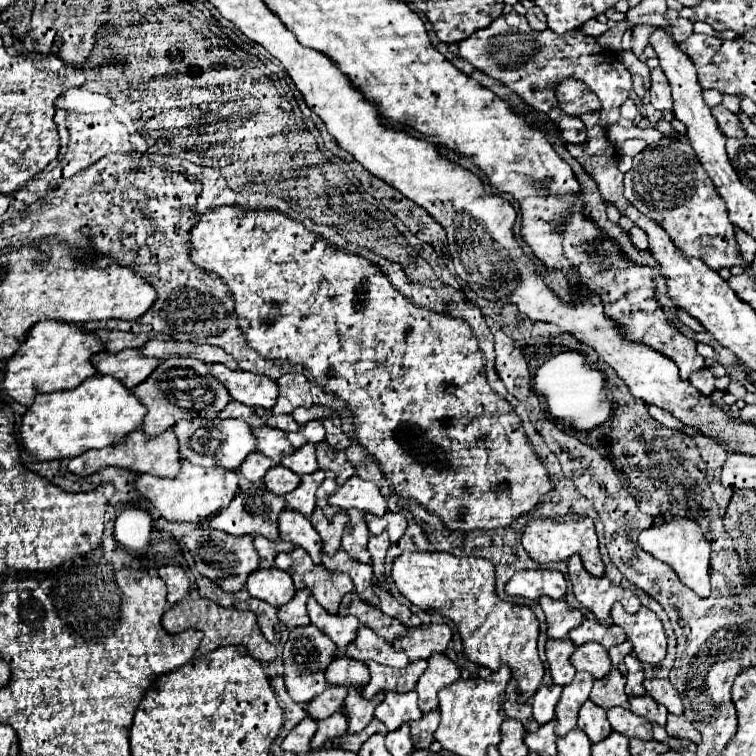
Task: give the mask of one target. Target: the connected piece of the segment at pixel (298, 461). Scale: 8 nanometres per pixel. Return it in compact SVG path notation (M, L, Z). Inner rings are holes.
M304 444L300 450L296 450L294 454L286 454L282 458L282 466L288 466L292 472L296 472L298 476L304 474L312 474L318 470L318 460L316 460L316 446L312 444Z

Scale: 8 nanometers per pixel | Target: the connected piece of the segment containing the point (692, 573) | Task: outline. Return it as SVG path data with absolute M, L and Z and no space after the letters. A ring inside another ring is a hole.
M674 518L658 528L652 526L638 536L638 544L644 552L648 552L654 558L658 558L660 562L668 564L676 572L680 582L686 584L690 590L694 590L698 596L702 596L702 598L710 596L710 566L708 566L710 544L694 520Z

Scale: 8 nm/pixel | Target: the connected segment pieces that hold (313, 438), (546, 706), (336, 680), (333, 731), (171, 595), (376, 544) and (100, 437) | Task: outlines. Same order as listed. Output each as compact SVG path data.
M312 420L312 422L304 424L304 426L302 426L302 434L304 434L306 440L312 442L312 444L320 444L320 442L326 438L326 430L324 430L324 426L322 426L320 420Z
M540 684L536 694L532 696L532 708L534 708L534 718L538 724L546 724L554 718L554 708L560 700L562 688L558 684Z
M336 658L326 670L326 680L330 686L364 688L370 682L370 674L364 662L356 662L352 658Z
M336 712L330 718L324 718L318 722L318 732L312 738L312 748L320 750L326 740L340 738L344 734L346 734L346 718L342 712Z
M168 564L168 566L162 566L158 570L160 578L166 582L166 590L168 590L168 604L174 606L178 604L182 598L188 596L188 590L190 590L190 582L184 574L184 570L180 566L174 566L174 564Z
M382 532L380 536L372 536L370 538L368 550L372 554L372 568L376 572L382 572L384 570L384 560L386 560L388 548L390 548L390 540L388 540L388 534L386 532Z
M92 376L74 390L36 396L34 404L24 414L22 440L26 452L36 460L76 458L90 448L104 448L120 442L132 430L142 428L146 406L112 376Z

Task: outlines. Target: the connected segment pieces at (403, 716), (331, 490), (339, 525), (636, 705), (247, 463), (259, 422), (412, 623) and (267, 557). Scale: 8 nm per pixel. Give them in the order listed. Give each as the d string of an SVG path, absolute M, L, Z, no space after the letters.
M406 692L406 694L386 694L386 698L376 706L374 716L384 722L388 730L398 730L402 724L414 722L422 718L422 712L416 702L416 692Z
M326 472L326 478L324 478L324 482L320 484L318 494L316 494L316 496L318 496L318 506L320 506L320 508L324 508L326 498L330 498L332 494L336 494L336 490L338 490L336 476L334 476L332 472Z
M316 508L310 522L316 528L316 532L320 534L322 542L324 542L324 552L326 554L336 554L340 550L340 538L344 534L344 530L350 528L348 516L346 514L336 514L332 520L326 520L322 510Z
M630 696L630 710L650 722L660 724L662 728L666 726L668 710L664 710L664 706L658 706L650 696Z
M252 452L252 454L244 460L244 464L240 466L240 472L242 472L250 482L258 482L258 480L264 478L264 474L266 474L272 466L274 466L274 462L272 462L268 456L264 456L264 454L260 454L260 452Z
M232 400L220 414L218 414L218 418L240 418L240 420L244 420L244 422L248 422L252 428L258 428L258 426L264 426L264 418L258 418L256 414L254 414L254 410L252 408L248 408L248 406L242 406L240 402L236 402L236 400Z
M374 588L374 592L376 592L376 596L380 598L380 610L382 610L384 614L388 614L388 616L392 616L392 618L398 618L398 620L400 620L404 626L408 626L408 628L416 628L416 626L422 624L420 618L414 616L404 604L400 604L398 600L394 600L394 596L392 596L390 592L380 590L380 588Z
M256 536L254 538L254 546L256 546L258 554L260 554L260 568L274 568L276 554L294 550L294 546L288 544L288 542L282 542L282 540L272 542L272 540L264 538L264 536Z

